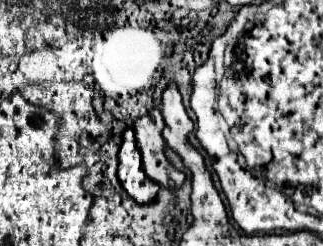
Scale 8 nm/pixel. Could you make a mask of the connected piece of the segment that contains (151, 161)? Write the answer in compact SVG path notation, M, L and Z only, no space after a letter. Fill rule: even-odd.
M149 110L143 118L135 122L135 140L143 156L145 174L159 182L163 188L181 188L185 182L185 174L173 168L169 158L165 156L165 140L161 136L165 122L161 120L159 110Z

